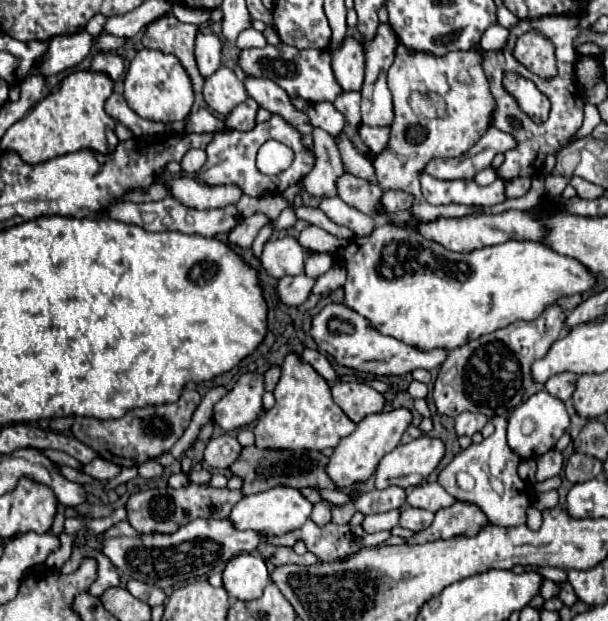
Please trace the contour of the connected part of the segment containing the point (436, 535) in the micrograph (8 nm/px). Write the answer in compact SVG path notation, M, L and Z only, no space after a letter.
M456 501L452 507L440 509L428 529L406 539L410 545L420 545L436 539L450 539L454 535L476 535L480 527L488 523L486 515L476 507L462 501Z

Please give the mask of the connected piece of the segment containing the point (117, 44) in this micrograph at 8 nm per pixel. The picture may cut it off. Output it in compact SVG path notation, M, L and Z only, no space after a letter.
M100 33L100 37L98 37L98 41L96 41L96 47L100 49L100 51L116 51L116 49L120 49L120 47L124 47L124 43L126 43L126 39L122 39L122 37L114 37L114 35L102 35Z

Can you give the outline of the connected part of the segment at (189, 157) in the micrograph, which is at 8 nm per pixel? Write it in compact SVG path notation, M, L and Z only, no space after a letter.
M190 149L190 151L186 151L186 155L182 157L180 165L182 165L182 171L184 171L184 173L194 175L194 173L200 171L200 167L204 165L204 161L206 161L206 153L204 153L202 149Z

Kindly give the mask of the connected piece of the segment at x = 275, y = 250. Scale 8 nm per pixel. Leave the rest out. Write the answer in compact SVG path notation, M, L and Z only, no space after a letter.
M290 235L264 243L262 265L276 279L286 275L300 275L304 271L304 259L306 251Z

